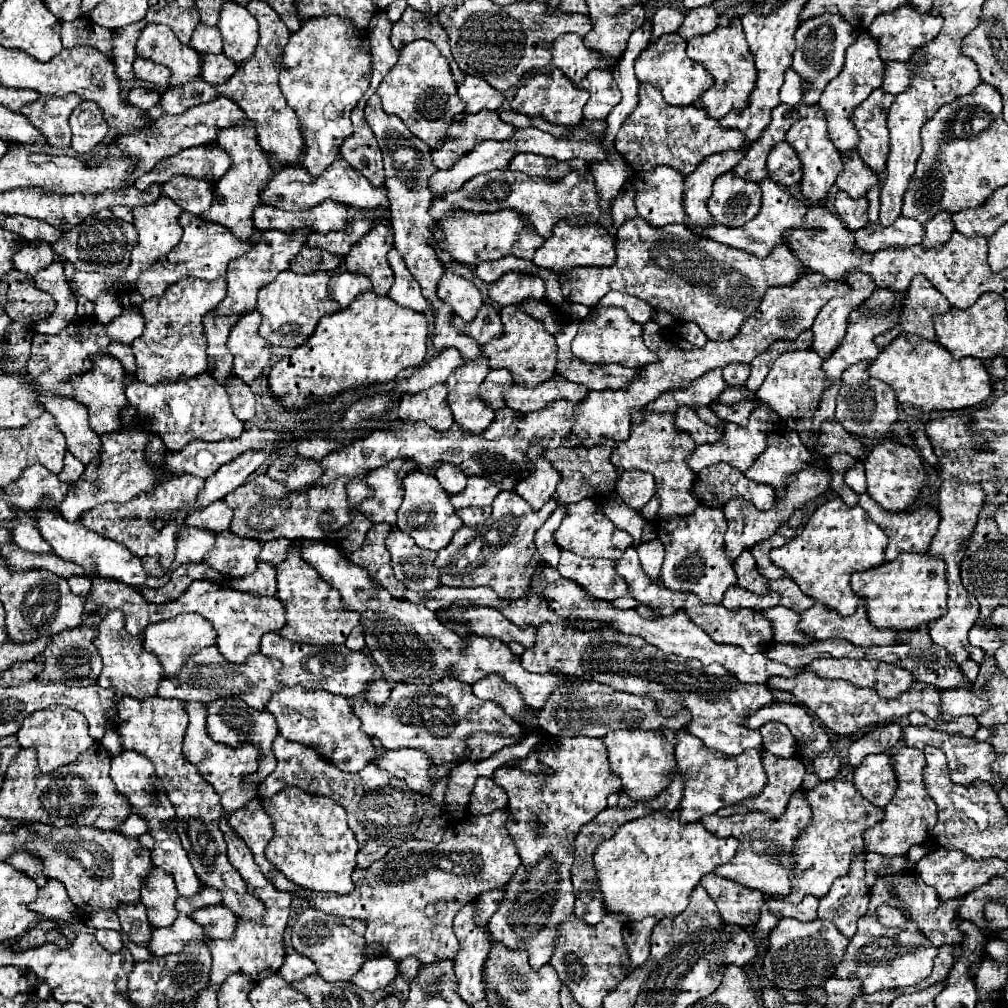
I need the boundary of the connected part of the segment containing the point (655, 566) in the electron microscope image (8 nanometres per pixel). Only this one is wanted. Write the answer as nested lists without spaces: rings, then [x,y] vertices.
[[[655,538],[655,540],[649,540],[649,542],[637,544],[637,554],[639,554],[639,560],[643,564],[643,570],[653,580],[657,580],[661,564],[663,564],[663,546],[659,544],[659,540]]]

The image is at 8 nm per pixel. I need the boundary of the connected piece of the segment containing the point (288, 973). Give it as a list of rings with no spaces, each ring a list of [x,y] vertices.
[[[293,952],[285,956],[283,962],[283,980],[287,984],[293,984],[293,980],[303,980],[303,976],[313,976],[317,974],[315,964],[311,964],[311,960],[307,960],[307,956]]]

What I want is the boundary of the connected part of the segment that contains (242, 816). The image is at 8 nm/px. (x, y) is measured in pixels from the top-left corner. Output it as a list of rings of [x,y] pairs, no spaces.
[[[253,798],[243,808],[229,812],[227,818],[229,818],[231,828],[245,840],[245,844],[253,852],[255,864],[259,866],[259,870],[271,882],[269,874],[277,872],[277,868],[267,860],[265,846],[269,844],[269,840],[273,836],[273,824],[271,824],[271,816],[267,816],[267,812],[263,812],[263,802],[259,798]]]

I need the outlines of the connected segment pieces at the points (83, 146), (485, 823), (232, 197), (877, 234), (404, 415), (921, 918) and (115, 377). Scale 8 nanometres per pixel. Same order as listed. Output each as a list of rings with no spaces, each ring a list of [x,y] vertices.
[[[81,102],[73,110],[69,124],[73,130],[71,148],[77,154],[89,154],[99,142],[103,142],[109,130],[107,120],[103,120],[101,108],[91,102]]]
[[[495,810],[491,814],[470,816],[467,820],[454,824],[452,828],[447,829],[445,838],[439,844],[431,844],[429,840],[415,840],[415,838],[407,840],[403,846],[393,848],[391,852],[387,852],[387,856],[373,862],[369,868],[355,868],[353,872],[355,890],[345,896],[317,894],[311,890],[297,888],[279,872],[273,878],[273,886],[277,890],[285,890],[291,894],[305,892],[311,906],[327,914],[367,920],[369,928],[365,932],[365,942],[369,946],[377,946],[385,958],[391,958],[395,962],[405,958],[417,958],[419,962],[453,958],[459,952],[459,942],[455,940],[455,932],[453,932],[453,918],[457,916],[457,912],[481,892],[503,888],[521,864],[519,852],[515,848],[515,838],[507,830],[507,820],[509,820],[509,810]]]
[[[249,118],[243,120],[241,128],[221,128],[219,136],[217,136],[217,144],[219,144],[219,148],[227,150],[227,154],[231,158],[231,168],[215,184],[213,206],[201,216],[203,216],[203,220],[227,226],[237,238],[247,240],[253,234],[253,224],[251,224],[253,210],[261,204],[259,194],[273,176],[269,154],[259,146],[255,124],[251,124]]]
[[[901,216],[895,224],[891,226],[881,226],[881,224],[867,224],[865,228],[859,228],[853,232],[855,236],[855,246],[863,252],[877,252],[879,248],[907,248],[921,244],[925,232],[923,226],[913,220]]]
[[[435,384],[417,394],[403,394],[399,418],[405,422],[427,422],[435,430],[451,428],[453,414],[447,404],[447,386]]]
[[[897,872],[897,874],[891,874],[891,876],[885,876],[887,884],[895,890],[895,898],[901,900],[907,908],[905,910],[899,910],[891,904],[881,904],[877,908],[877,920],[883,924],[883,926],[897,926],[897,928],[903,928],[903,924],[907,924],[907,920],[915,922],[919,932],[931,940],[931,944],[935,948],[943,946],[943,944],[951,944],[951,946],[957,946],[961,944],[961,940],[965,940],[963,932],[959,930],[959,924],[963,922],[963,918],[959,918],[957,910],[959,910],[959,904],[963,902],[963,898],[959,900],[939,900],[939,896],[935,896],[935,890],[927,884],[923,884],[923,880],[919,880],[919,874],[915,872]]]
[[[95,354],[93,356],[95,364],[89,372],[75,376],[73,382],[73,396],[75,400],[79,400],[81,404],[85,404],[89,408],[89,424],[97,434],[107,434],[107,432],[115,432],[123,428],[123,418],[121,418],[121,410],[127,408],[127,398],[125,398],[125,370],[121,366],[119,360],[115,360],[113,356],[107,354]]]

